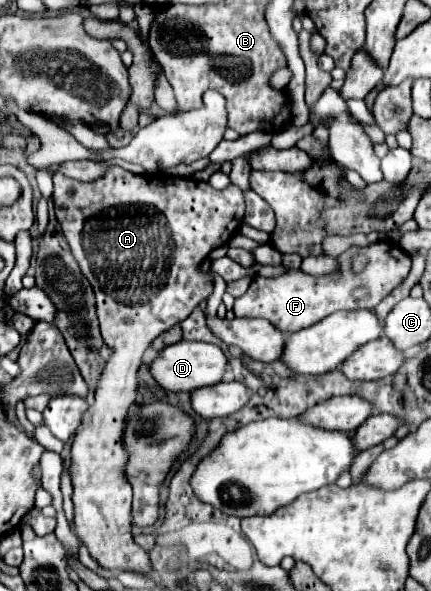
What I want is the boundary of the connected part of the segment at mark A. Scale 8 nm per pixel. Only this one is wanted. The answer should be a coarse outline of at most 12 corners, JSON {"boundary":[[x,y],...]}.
{"boundary":[[109,167],[53,203],[113,347],[71,447],[73,531],[147,575],[123,445],[149,343],[213,291],[235,185]]}

